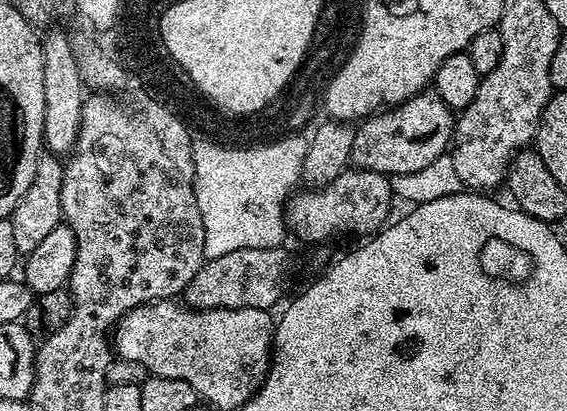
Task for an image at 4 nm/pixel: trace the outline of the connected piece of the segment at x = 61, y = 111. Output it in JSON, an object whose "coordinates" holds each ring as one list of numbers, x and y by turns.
{"coordinates":[[50,28,41,35,42,59,44,60,44,128,42,141,49,153,69,155,80,132,80,116,88,97,87,85,80,76,76,64,74,44,71,35,62,30]]}

